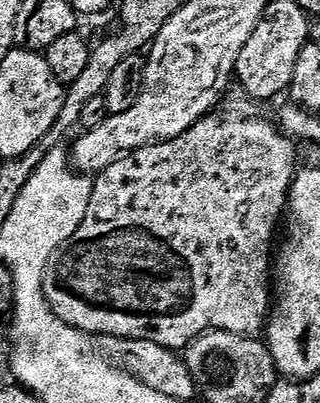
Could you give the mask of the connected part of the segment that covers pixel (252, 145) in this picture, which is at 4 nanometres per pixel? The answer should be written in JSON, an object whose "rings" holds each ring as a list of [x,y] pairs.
{"rings":[[[218,115],[205,116],[184,134],[130,152],[124,158],[112,162],[112,166],[108,166],[103,172],[97,173],[88,202],[88,214],[84,214],[84,222],[80,222],[76,234],[72,234],[70,241],[51,258],[42,283],[46,301],[65,324],[87,334],[95,332],[99,338],[115,336],[121,340],[156,342],[156,346],[175,350],[185,350],[195,338],[206,332],[231,332],[237,336],[251,338],[263,335],[272,311],[274,235],[277,232],[279,235],[286,201],[296,180],[296,167],[294,168],[296,144],[291,137],[283,134],[273,123],[270,125],[266,120],[245,120],[242,116],[230,116],[225,120]]]}

